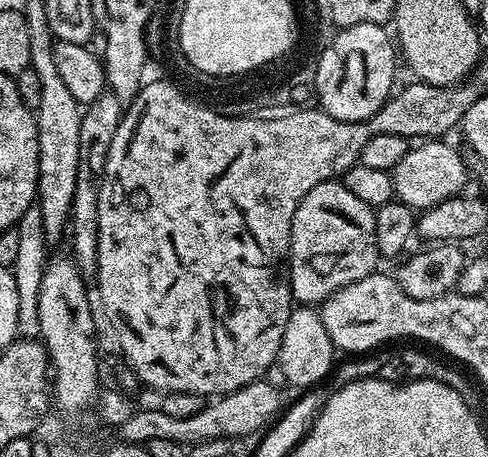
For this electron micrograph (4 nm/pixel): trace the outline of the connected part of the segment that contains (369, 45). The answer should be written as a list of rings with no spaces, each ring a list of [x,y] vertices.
[[[358,23],[349,29],[340,29],[329,40],[328,45],[320,53],[316,62],[316,87],[315,98],[319,108],[331,115],[334,119],[343,121],[369,121],[375,113],[381,109],[388,98],[394,92],[396,81],[396,59],[398,61],[398,49],[393,38],[388,38],[387,28],[384,25],[374,23]]]

